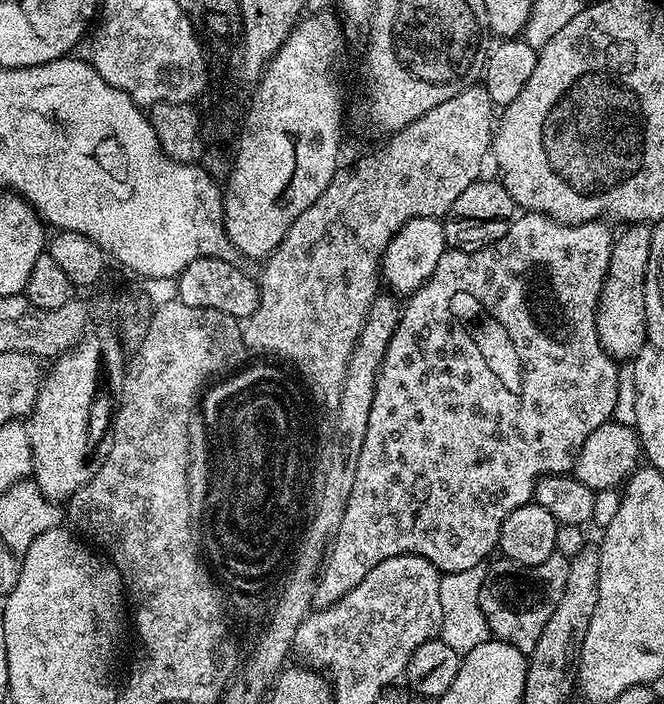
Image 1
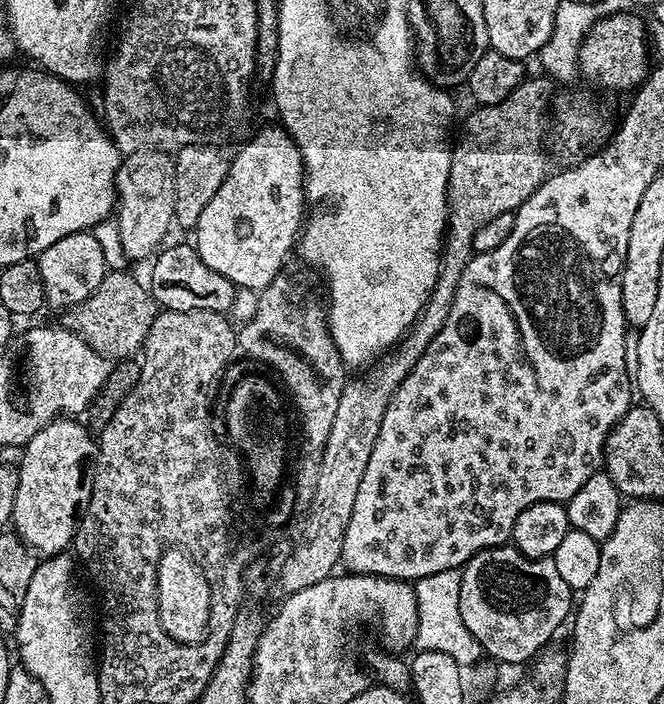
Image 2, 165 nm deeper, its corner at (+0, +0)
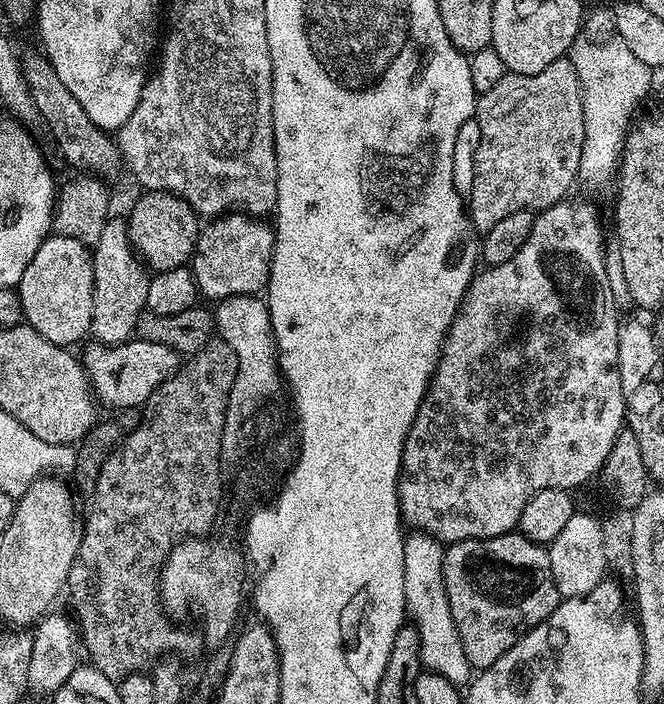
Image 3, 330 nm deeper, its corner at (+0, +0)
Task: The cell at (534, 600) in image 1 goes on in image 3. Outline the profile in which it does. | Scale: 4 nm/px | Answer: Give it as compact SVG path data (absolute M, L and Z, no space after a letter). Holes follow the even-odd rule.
M519 530L498 538L463 540L447 545L444 549L444 581L450 610L454 614L454 626L458 626L458 634L462 638L462 650L466 650L466 658L476 670L492 668L502 654L509 652L531 628L541 624L562 599L550 570L547 547L535 544Z

